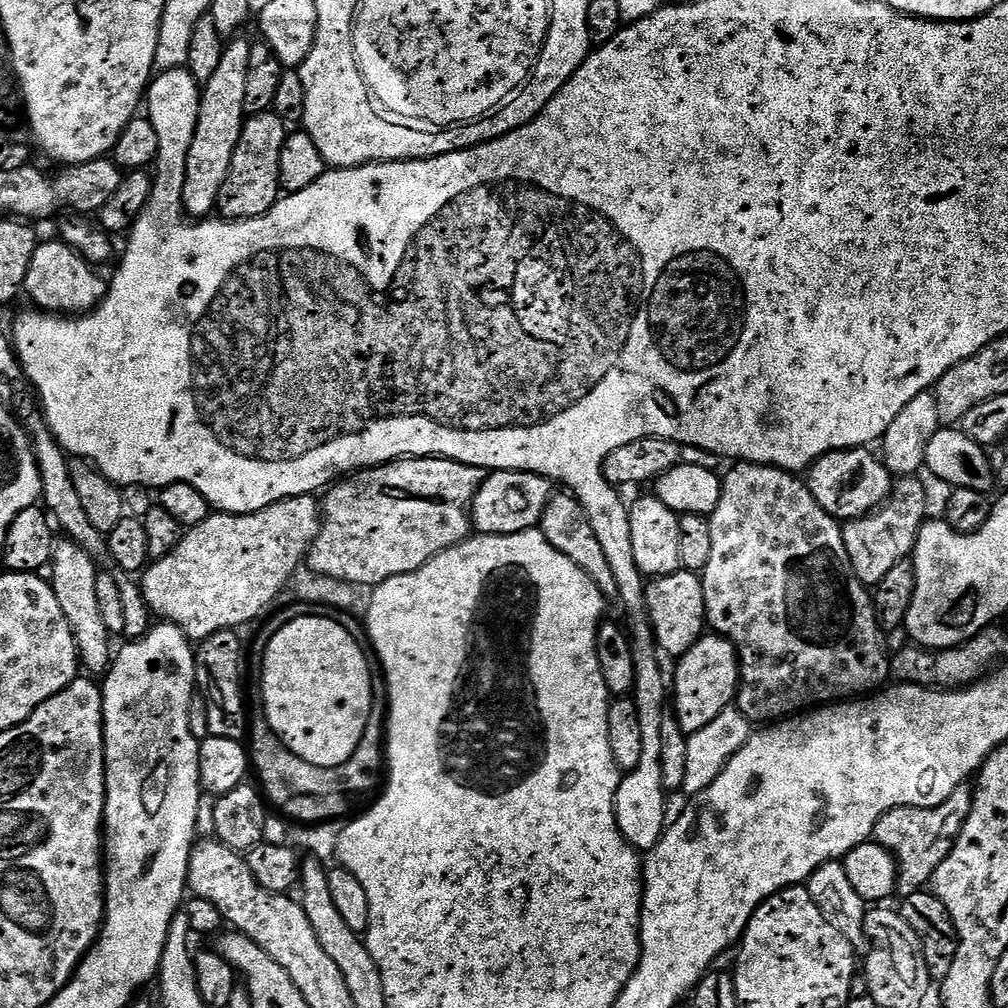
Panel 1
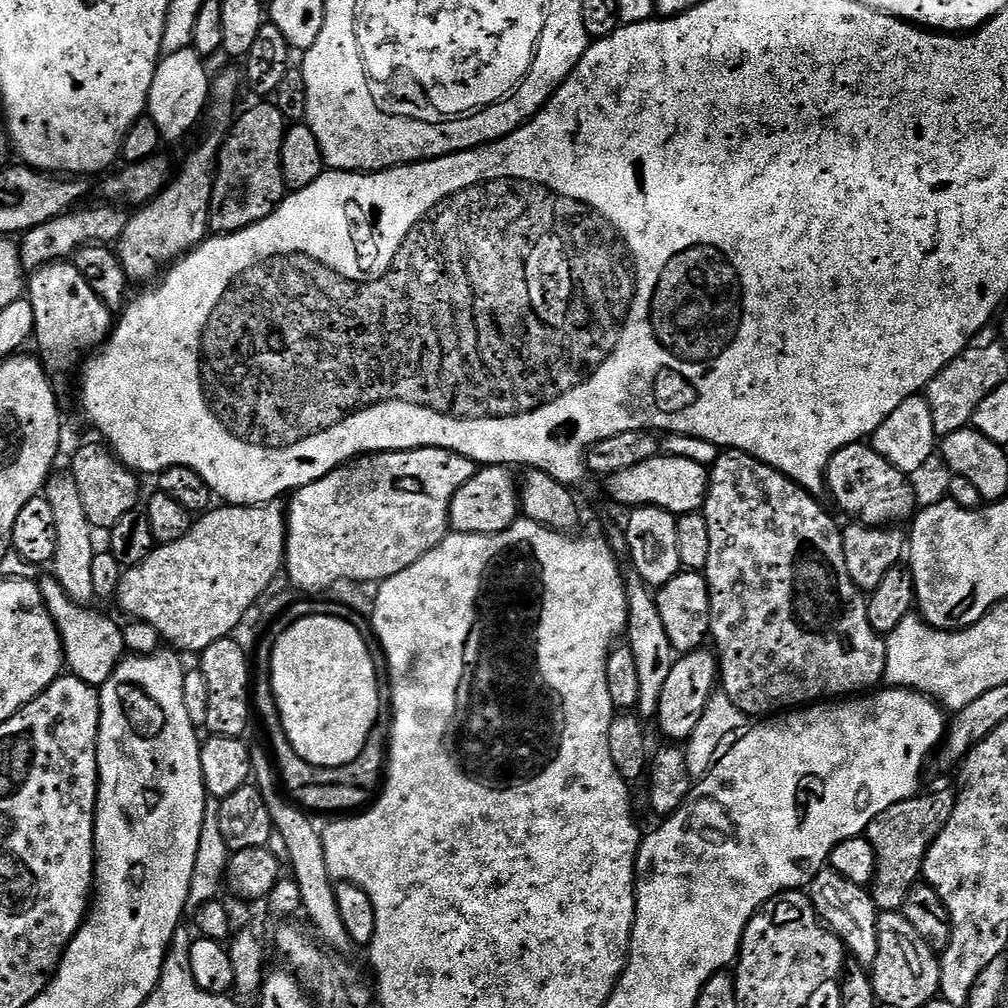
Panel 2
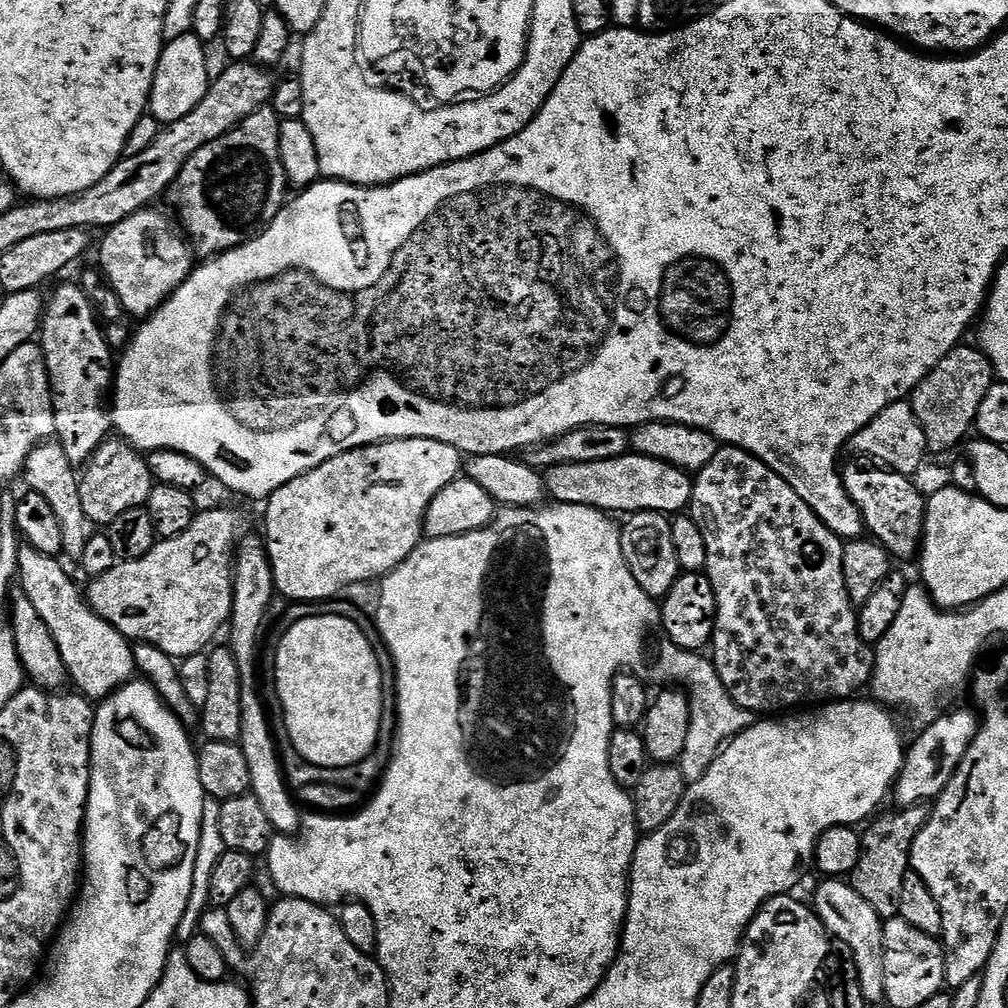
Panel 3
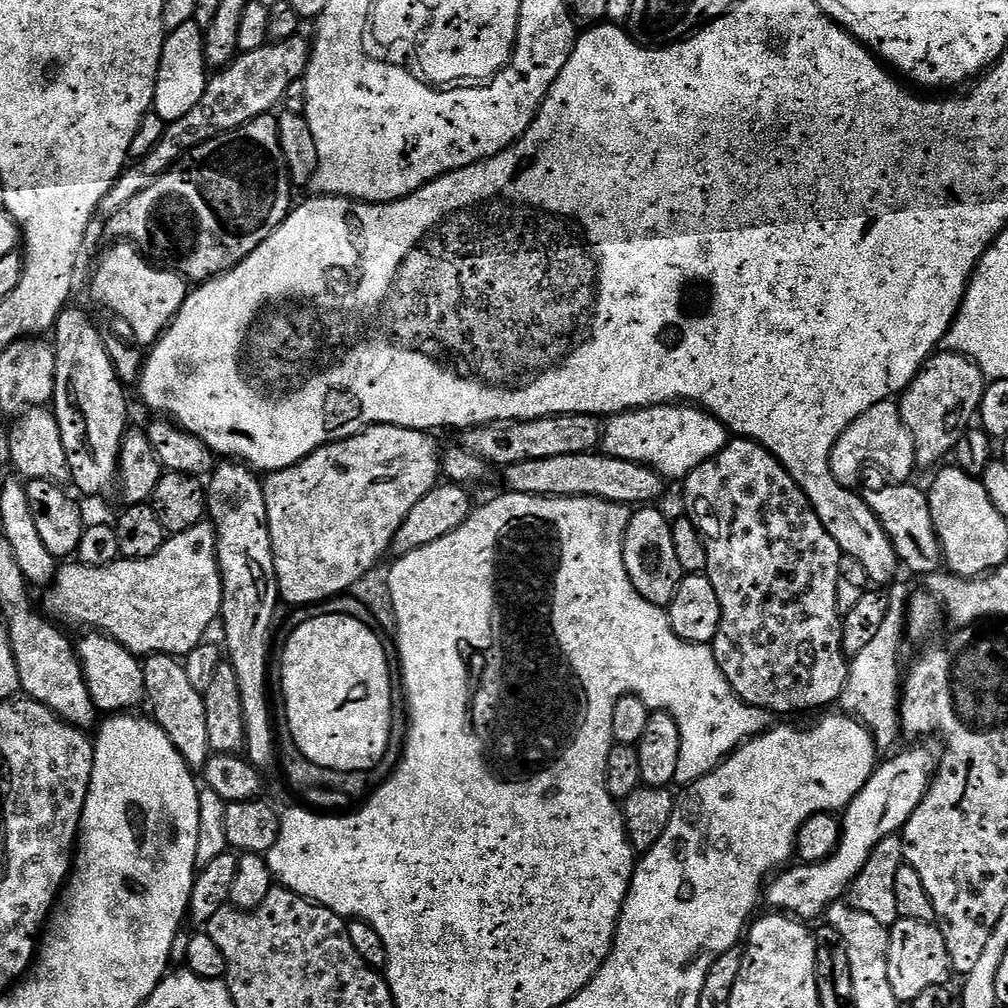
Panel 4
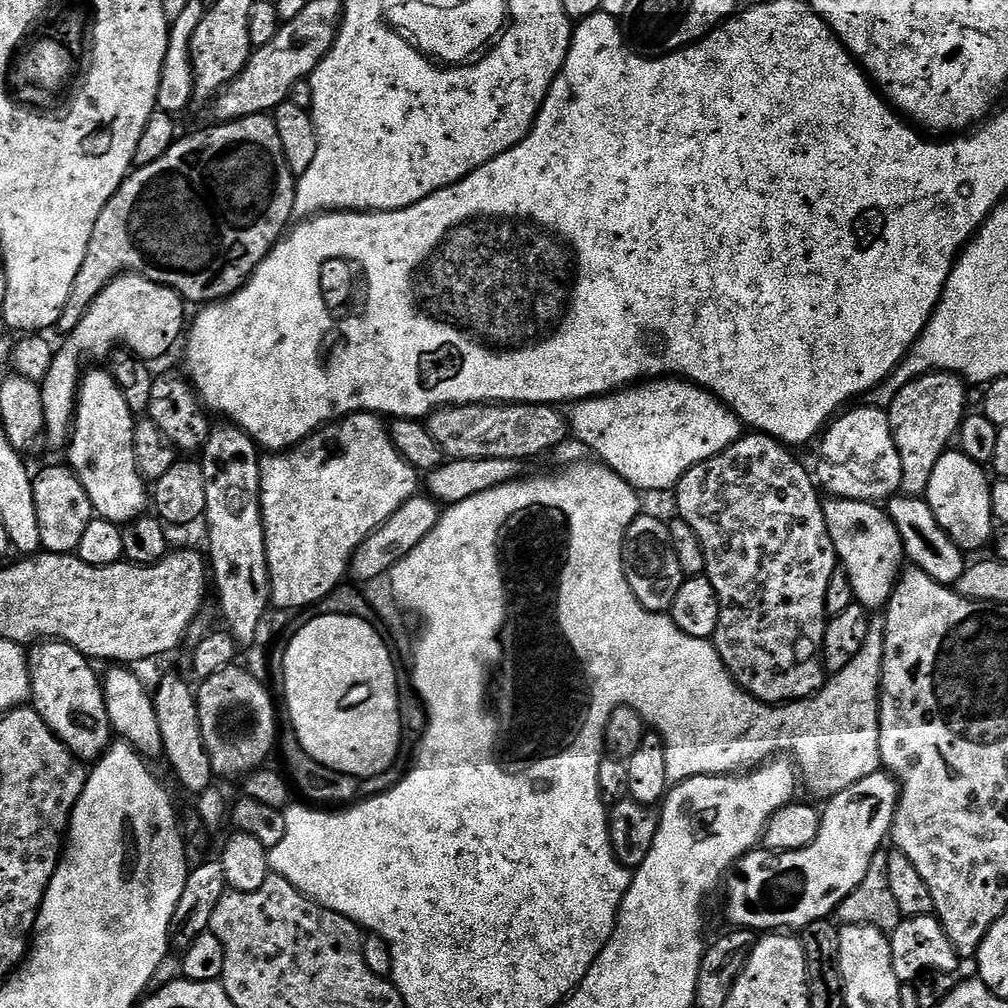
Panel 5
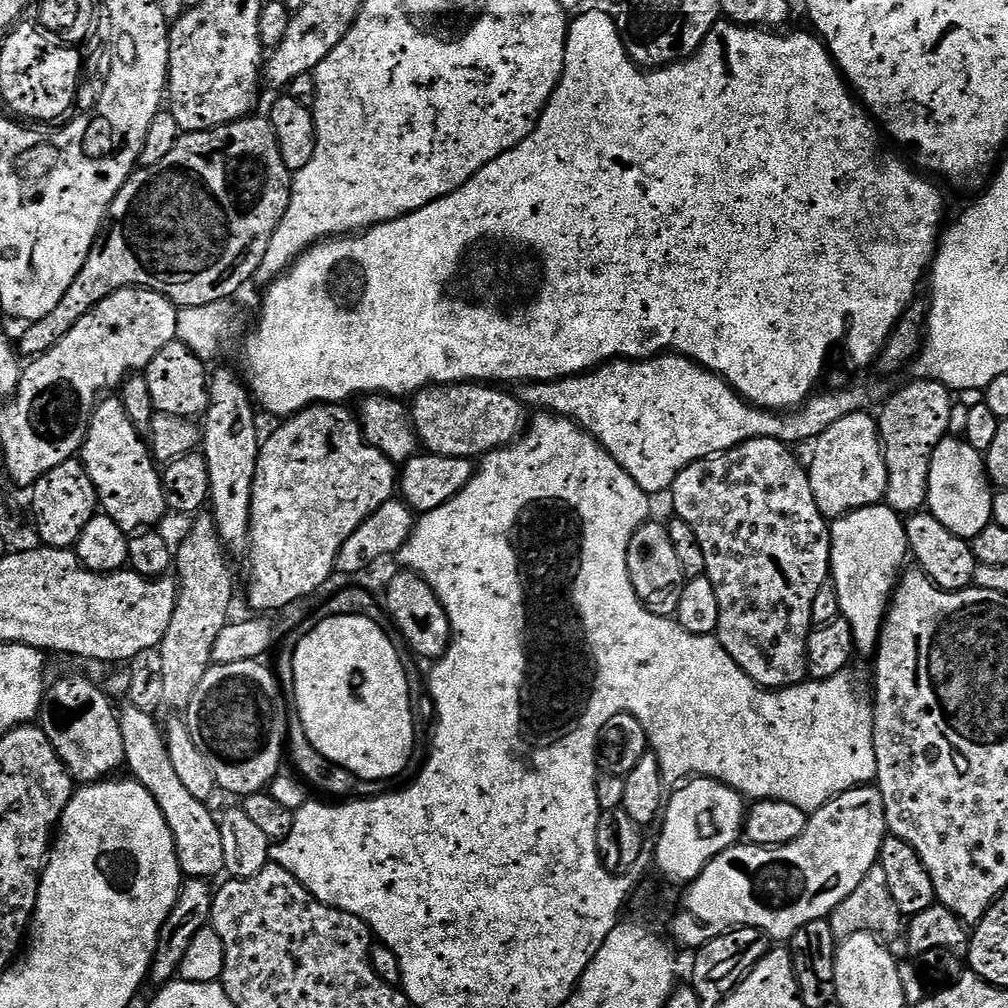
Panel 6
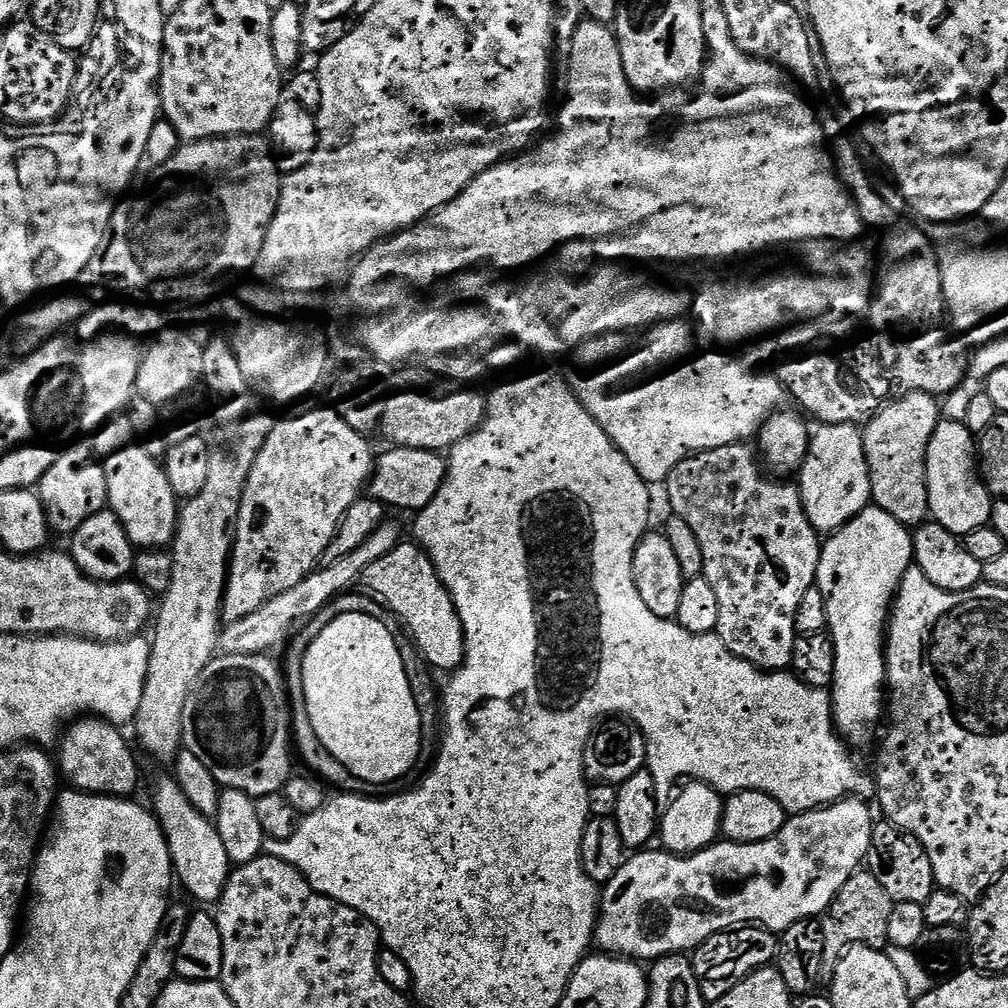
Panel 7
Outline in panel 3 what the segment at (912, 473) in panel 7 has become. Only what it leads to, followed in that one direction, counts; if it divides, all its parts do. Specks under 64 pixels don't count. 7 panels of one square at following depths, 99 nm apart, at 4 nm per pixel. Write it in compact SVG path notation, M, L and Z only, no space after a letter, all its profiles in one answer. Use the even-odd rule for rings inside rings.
M964 347L950 350L950 354L946 354L938 366L934 366L934 370L929 372L910 397L912 409L922 426L922 434L926 434L928 450L932 454L950 451L960 439L963 441L969 435L968 431L973 431L978 406L982 406L982 398L986 398L994 383L992 364L988 357L979 347Z

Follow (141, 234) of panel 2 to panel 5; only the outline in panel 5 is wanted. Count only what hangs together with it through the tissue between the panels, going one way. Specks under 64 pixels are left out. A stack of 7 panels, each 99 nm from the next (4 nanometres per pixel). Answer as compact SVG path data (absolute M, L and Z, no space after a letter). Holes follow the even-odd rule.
M125 274L111 280L102 294L94 298L82 322L78 322L78 326L67 337L68 345L53 355L50 370L40 384L46 440L60 449L69 443L76 415L76 397L82 379L80 360L88 360L91 356L107 357L123 346L127 351L155 362L175 346L176 339L177 344L181 339L186 328L184 308L186 309L186 302L173 288L150 282L145 276Z

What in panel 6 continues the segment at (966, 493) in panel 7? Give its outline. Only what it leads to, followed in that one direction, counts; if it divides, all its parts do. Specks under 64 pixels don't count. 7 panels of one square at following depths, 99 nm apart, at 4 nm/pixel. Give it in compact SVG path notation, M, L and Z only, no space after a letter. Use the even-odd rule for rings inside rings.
M945 438L932 451L928 475L927 511L932 513L946 530L972 541L992 523L994 485L988 478L985 457L964 438Z

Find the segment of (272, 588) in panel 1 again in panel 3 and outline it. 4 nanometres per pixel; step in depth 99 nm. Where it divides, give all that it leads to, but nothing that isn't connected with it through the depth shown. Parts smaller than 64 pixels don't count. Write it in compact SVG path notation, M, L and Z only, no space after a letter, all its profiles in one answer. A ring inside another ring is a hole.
M212 508L209 512L201 511L197 515L196 520L190 526L190 530L186 530L182 534L178 534L169 540L161 539L150 550L150 554L146 554L146 558L138 558L137 560L122 560L117 562L110 570L106 570L106 574L95 577L91 581L92 584L86 588L86 599L90 607L93 608L99 616L106 622L110 622L110 626L114 626L114 630L118 630L130 642L139 642L141 644L149 644L157 647L158 650L164 651L173 658L183 658L185 656L199 656L205 651L204 647L219 634L225 631L226 625L232 619L232 584L234 581L234 557L238 551L238 541L241 539L240 520L232 512L227 512L224 508Z

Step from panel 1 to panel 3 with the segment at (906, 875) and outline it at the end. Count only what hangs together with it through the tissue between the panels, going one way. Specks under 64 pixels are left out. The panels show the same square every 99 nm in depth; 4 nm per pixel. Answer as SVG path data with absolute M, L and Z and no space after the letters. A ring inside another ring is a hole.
M924 804L904 806L896 811L900 812L888 812L885 816L877 815L863 829L862 851L858 858L858 866L850 877L852 888L862 898L866 898L870 906L874 906L874 910L881 918L892 918L899 913L902 878L906 878L910 870L912 843L919 834L920 827L928 821L929 814L929 809Z

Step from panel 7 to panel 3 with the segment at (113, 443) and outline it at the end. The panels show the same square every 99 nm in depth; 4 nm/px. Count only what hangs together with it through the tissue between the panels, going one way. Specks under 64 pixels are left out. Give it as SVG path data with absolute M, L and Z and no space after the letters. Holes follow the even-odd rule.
M79 283L60 284L52 297L47 297L38 343L44 350L48 378L52 382L55 439L66 450L66 458L72 464L83 466L110 436L112 414L106 407L106 397L114 384L114 352Z

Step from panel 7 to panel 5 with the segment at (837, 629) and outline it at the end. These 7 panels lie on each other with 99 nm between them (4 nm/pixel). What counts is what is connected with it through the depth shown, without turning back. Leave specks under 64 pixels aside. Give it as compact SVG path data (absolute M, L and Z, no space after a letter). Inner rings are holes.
M828 498L823 501L823 505L826 526L836 547L838 564L850 578L855 603L869 610L883 609L892 591L896 589L897 579L906 560L894 522L883 507L872 502Z

